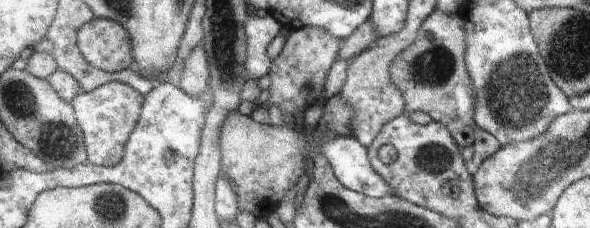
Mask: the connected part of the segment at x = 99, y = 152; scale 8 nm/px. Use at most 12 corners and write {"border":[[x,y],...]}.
{"border":[[112,82],[72,102],[89,160],[127,156],[146,96]]}

